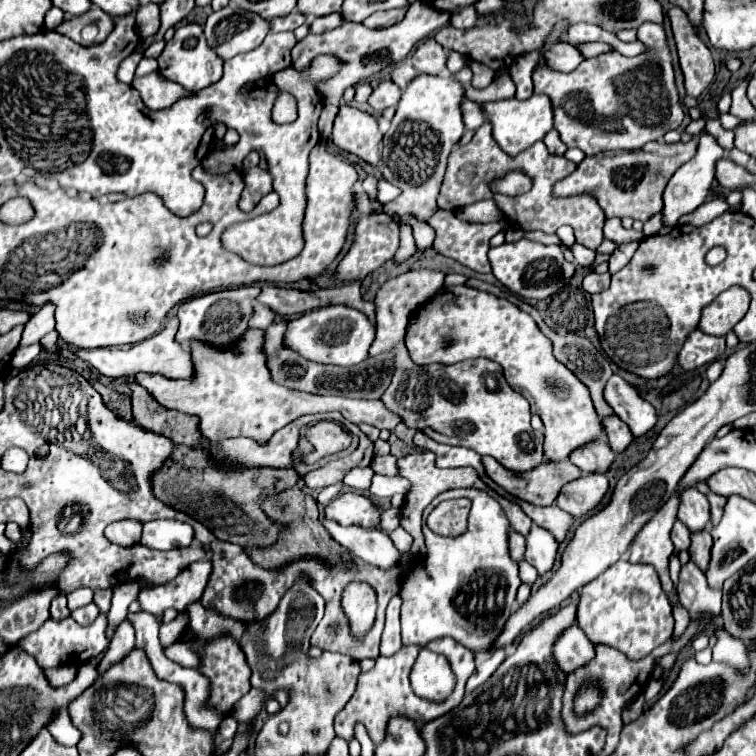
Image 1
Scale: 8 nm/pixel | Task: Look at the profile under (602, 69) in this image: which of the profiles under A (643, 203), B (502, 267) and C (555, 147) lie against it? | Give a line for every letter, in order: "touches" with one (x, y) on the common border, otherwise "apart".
A: touches (624, 150)
B: apart
C: touches (561, 138)

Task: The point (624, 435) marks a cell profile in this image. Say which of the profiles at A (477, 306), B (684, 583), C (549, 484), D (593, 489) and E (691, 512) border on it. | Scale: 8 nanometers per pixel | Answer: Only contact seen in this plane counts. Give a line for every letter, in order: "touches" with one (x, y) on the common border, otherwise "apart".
A: touches (602, 427)
B: apart
C: apart
D: apart
E: apart

